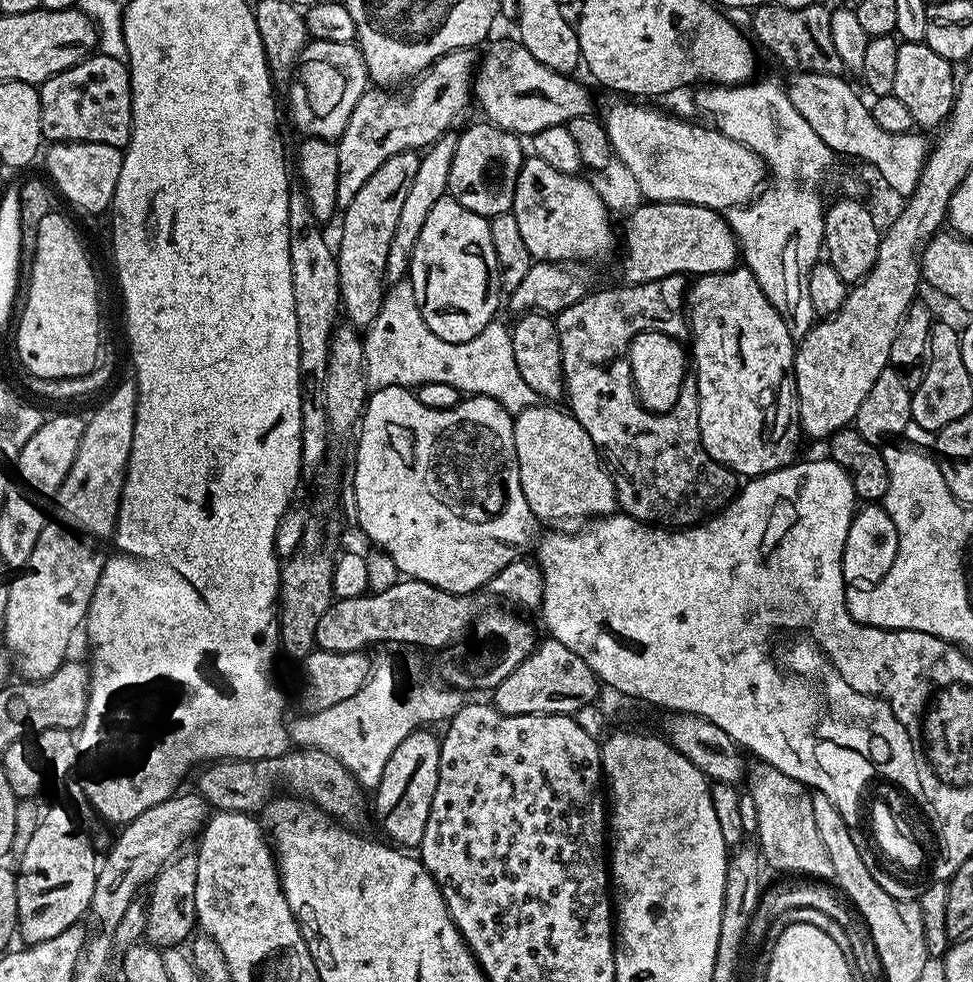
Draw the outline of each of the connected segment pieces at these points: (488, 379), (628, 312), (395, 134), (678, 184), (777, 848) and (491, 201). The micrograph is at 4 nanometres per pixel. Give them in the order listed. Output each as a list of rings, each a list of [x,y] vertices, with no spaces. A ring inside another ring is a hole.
[[[411,280],[393,281],[385,291],[374,322],[368,325],[363,337],[364,376],[369,391],[386,389],[390,385],[417,388],[430,382],[441,382],[454,386],[461,394],[494,398],[509,415],[515,416],[537,403],[538,397],[519,373],[511,331],[501,322],[488,323],[482,334],[469,342],[445,342],[422,318]]]
[[[683,275],[667,276],[649,284],[623,287],[608,288],[605,292],[589,291],[574,306],[555,313],[562,356],[572,356],[568,364],[562,364],[564,390],[566,401],[568,400],[566,408],[599,448],[608,472],[612,475],[616,487],[616,503],[623,515],[673,530],[691,528],[701,520],[716,515],[731,502],[738,492],[738,477],[735,472],[714,462],[714,458],[710,458],[710,454],[706,454],[702,446],[698,430],[698,390],[695,383],[683,385],[672,409],[665,413],[655,413],[654,410],[648,410],[636,396],[630,362],[627,355],[624,355],[631,340],[642,331],[662,331],[668,336],[672,332],[680,332],[680,319],[685,317],[685,313],[676,310],[676,304],[685,307],[686,280]],[[588,348],[609,348],[612,354],[620,352],[620,357],[617,360],[616,357],[609,358],[605,363],[588,364],[588,360],[584,360],[584,364],[576,364],[576,356],[592,356]]]
[[[456,48],[450,54],[440,56],[432,61],[429,68],[425,68],[419,76],[411,81],[409,92],[404,92],[401,96],[395,96],[383,87],[376,86],[365,89],[362,98],[358,100],[354,111],[350,114],[350,120],[346,124],[343,134],[336,142],[338,150],[338,198],[336,204],[339,209],[348,208],[353,201],[355,194],[366,184],[367,178],[386,162],[394,154],[403,152],[416,152],[423,150],[444,135],[453,127],[456,115],[463,110],[473,99],[472,81],[478,63],[478,56],[471,48]]]
[[[620,98],[617,104],[612,104],[608,109],[602,113],[602,119],[604,121],[604,129],[606,134],[610,138],[610,146],[614,153],[615,159],[621,160],[626,164],[627,169],[634,174],[634,177],[638,180],[638,187],[641,191],[643,199],[648,202],[655,202],[658,200],[673,200],[674,202],[686,202],[687,204],[697,204],[698,206],[706,206],[707,208],[714,208],[717,210],[727,210],[735,208],[739,205],[749,203],[761,191],[762,185],[766,180],[766,165],[762,157],[758,154],[754,154],[754,150],[750,150],[742,142],[738,142],[734,138],[730,138],[726,134],[722,134],[719,128],[715,126],[707,126],[703,128],[700,124],[687,124],[684,120],[679,120],[676,116],[667,116],[664,112],[659,112],[656,108],[647,108],[647,103],[633,102],[628,98]]]
[[[756,762],[747,769],[747,791],[754,798],[754,806],[758,809],[758,830],[755,839],[760,839],[758,851],[763,863],[780,872],[797,872],[800,878],[820,878],[816,876],[834,877],[834,866],[830,866],[830,854],[826,854],[826,846],[822,846],[822,838],[818,835],[818,825],[814,822],[814,806],[812,792],[794,778],[782,774],[774,766]]]
[[[487,122],[479,123],[457,135],[454,160],[450,162],[448,192],[452,199],[457,200],[462,206],[466,206],[466,210],[474,210],[474,214],[491,218],[503,212],[512,211],[516,179],[520,173],[520,167],[526,159],[526,148],[524,152],[523,146],[520,145],[523,144],[521,137],[517,136],[515,132],[507,132]]]

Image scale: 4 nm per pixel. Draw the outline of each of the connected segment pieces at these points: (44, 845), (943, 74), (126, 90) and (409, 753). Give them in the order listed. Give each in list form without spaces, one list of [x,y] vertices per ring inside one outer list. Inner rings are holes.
[[[56,804],[53,808],[45,807],[40,813],[38,830],[26,842],[26,850],[19,853],[20,868],[16,872],[16,889],[18,890],[18,936],[25,945],[46,942],[46,938],[58,938],[62,930],[71,924],[81,923],[85,919],[90,898],[94,898],[94,882],[98,867],[98,852],[92,849],[88,836],[76,825],[76,820],[63,808]]]
[[[904,42],[898,50],[898,66],[894,73],[894,90],[896,96],[910,109],[910,118],[917,129],[937,129],[952,113],[952,104],[956,101],[957,77],[952,77],[953,61],[934,54],[930,46],[923,42]]]
[[[93,54],[70,69],[72,92],[52,92],[46,96],[46,140],[49,145],[61,142],[102,142],[121,150],[128,147],[132,133],[132,83],[124,60]]]
[[[432,730],[411,732],[390,754],[380,784],[374,789],[374,812],[380,815],[380,828],[393,845],[404,850],[419,849],[422,834],[426,834],[426,818],[430,818],[430,802],[434,802],[434,790],[438,790],[439,765],[440,736]]]

